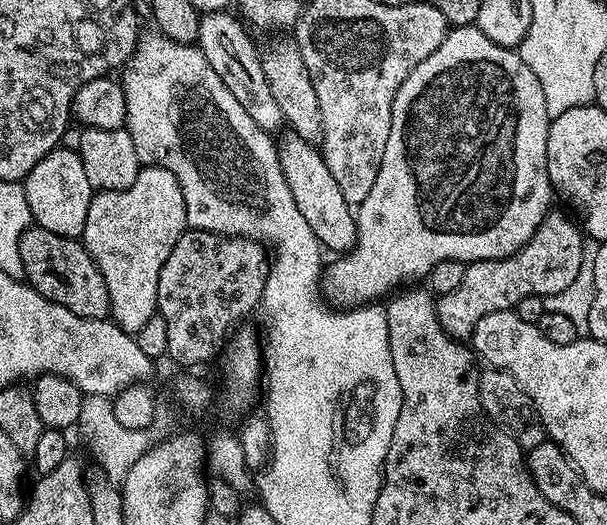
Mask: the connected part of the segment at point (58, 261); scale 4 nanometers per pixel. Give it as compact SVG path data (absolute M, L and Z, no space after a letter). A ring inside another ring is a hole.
M32 227L21 235L19 250L23 277L31 288L45 295L45 299L85 319L104 319L110 314L109 291L105 291L105 279L95 260L88 255L82 240Z

